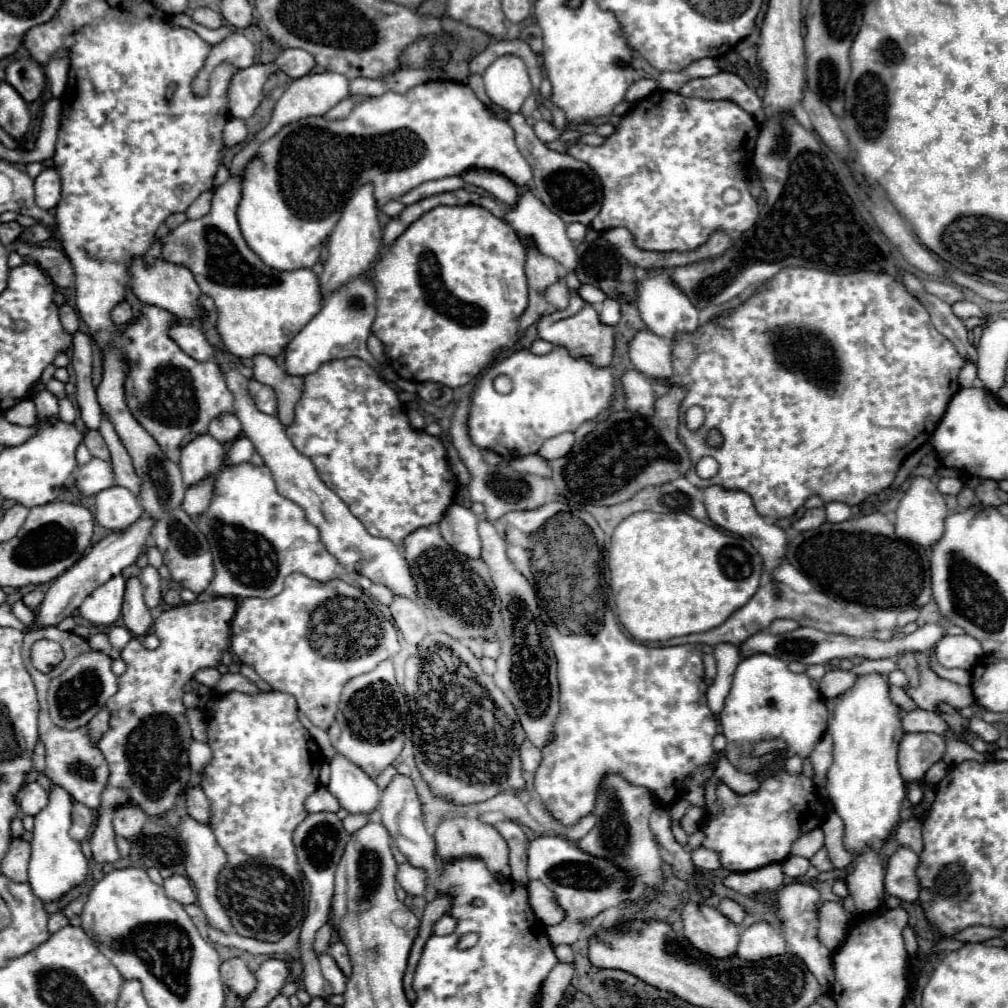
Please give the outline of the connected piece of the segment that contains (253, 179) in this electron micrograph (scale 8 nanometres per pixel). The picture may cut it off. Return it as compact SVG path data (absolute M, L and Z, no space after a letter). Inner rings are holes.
M449 80L425 82L409 88L405 94L385 92L379 98L367 98L343 120L307 116L285 124L275 136L265 140L257 154L247 162L241 180L237 220L245 242L267 266L275 270L311 268L319 260L329 232L341 218L345 204L363 184L373 184L375 202L377 206L383 206L423 182L457 176L473 166L495 170L517 186L523 186L533 178L531 166L515 146L513 128L505 120L497 120L467 84Z

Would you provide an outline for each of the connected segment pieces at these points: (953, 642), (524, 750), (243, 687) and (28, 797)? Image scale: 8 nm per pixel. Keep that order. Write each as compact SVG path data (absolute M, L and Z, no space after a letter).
M945 636L937 646L935 646L937 662L943 668L963 668L971 670L977 660L983 656L981 644L973 636Z
M525 740L519 748L519 756L521 756L521 764L525 772L535 772L539 762L541 762L541 750L537 746L533 746L529 740Z
M225 674L221 678L221 682L215 686L215 692L225 694L225 692L231 692L231 690L237 690L237 692L243 692L243 694L257 694L259 692L257 684L253 684L249 678L241 676L241 674Z
M29 782L21 788L21 794L19 794L19 806L25 814L39 814L45 806L49 804L49 794L47 790L39 784L39 782Z

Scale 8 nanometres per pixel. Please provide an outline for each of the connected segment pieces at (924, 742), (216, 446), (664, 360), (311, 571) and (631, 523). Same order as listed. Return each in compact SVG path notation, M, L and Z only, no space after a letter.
M905 732L899 742L899 772L903 780L919 780L943 756L943 738L933 732Z
M201 434L181 450L181 472L185 484L199 482L207 472L217 470L217 462L221 462L221 450L225 450L211 434Z
M639 330L629 342L629 358L641 374L647 378L669 378L671 366L671 346L665 338L653 334L651 330Z
M241 464L229 470L221 470L221 474L217 474L217 488L227 488L227 492L217 490L209 510L197 518L197 526L207 536L215 558L215 576L207 588L209 594L233 598L271 598L283 590L283 580L293 572L301 572L317 582L329 582L335 578L337 558L331 556L321 542L319 530L307 522L303 508L277 494L273 474L267 466Z
M637 512L627 516L611 536L609 576L617 604L619 622L639 642L665 642L675 636L705 632L745 606L757 592L761 578L761 556L751 542L709 526L689 514L655 514Z

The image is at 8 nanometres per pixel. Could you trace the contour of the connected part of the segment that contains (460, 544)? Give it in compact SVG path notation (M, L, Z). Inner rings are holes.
M451 504L443 520L439 522L439 528L445 542L449 542L449 546L453 546L459 554L479 558L481 540L477 534L477 516L469 508L461 504Z

